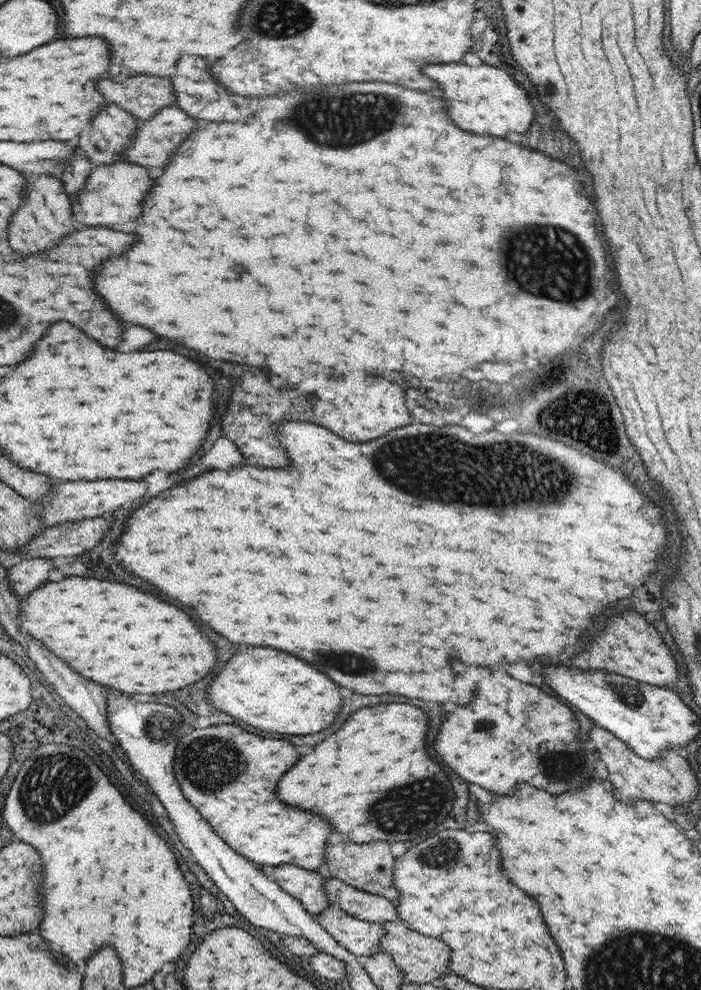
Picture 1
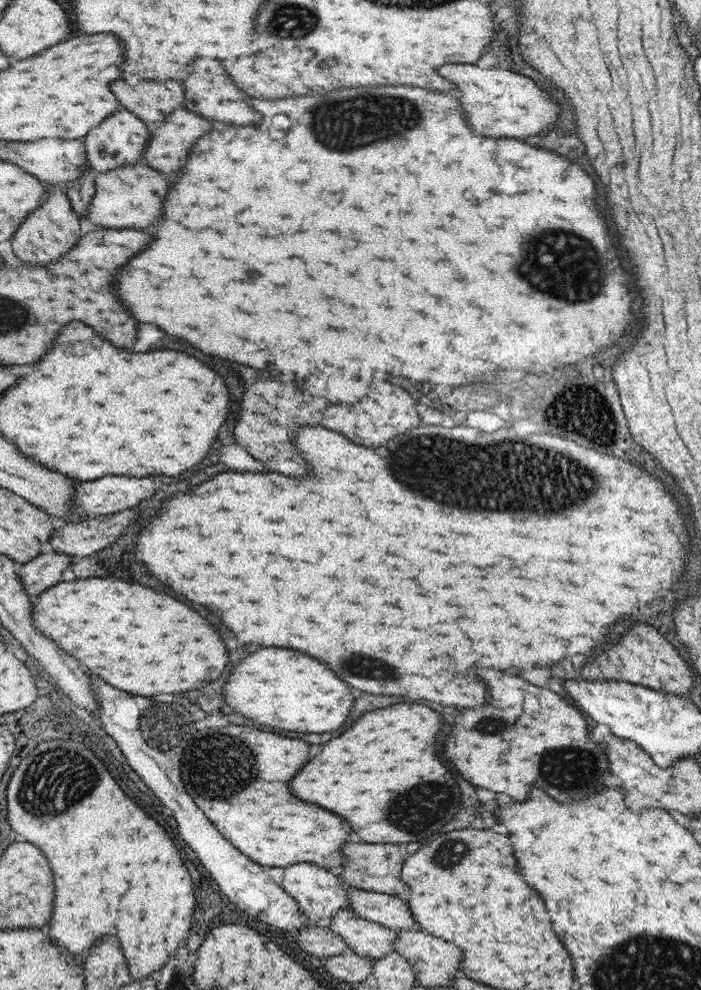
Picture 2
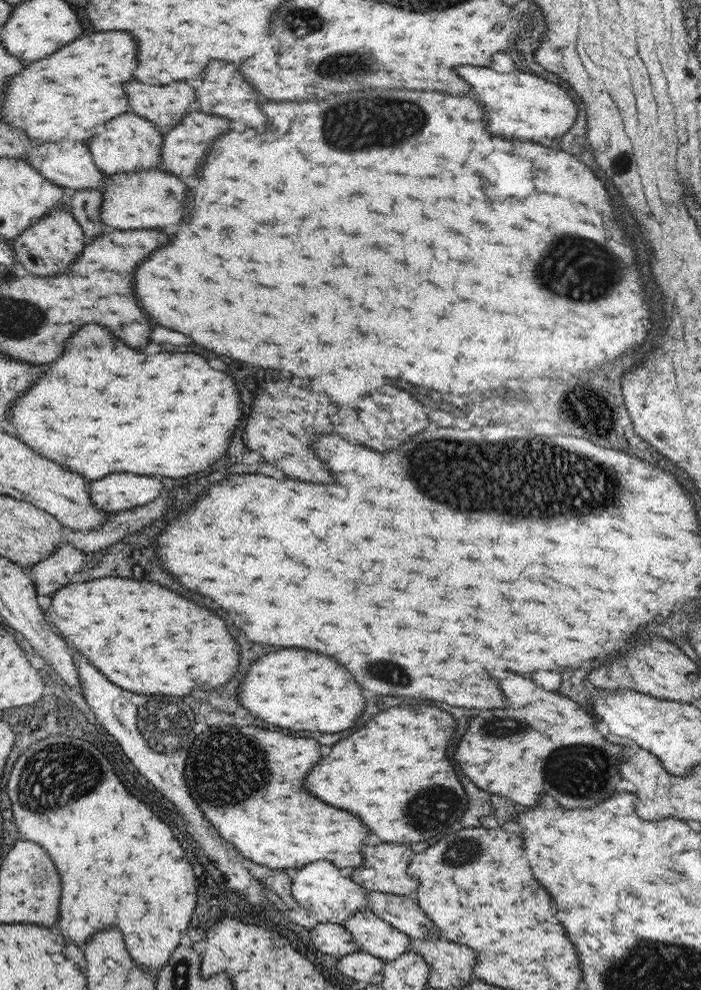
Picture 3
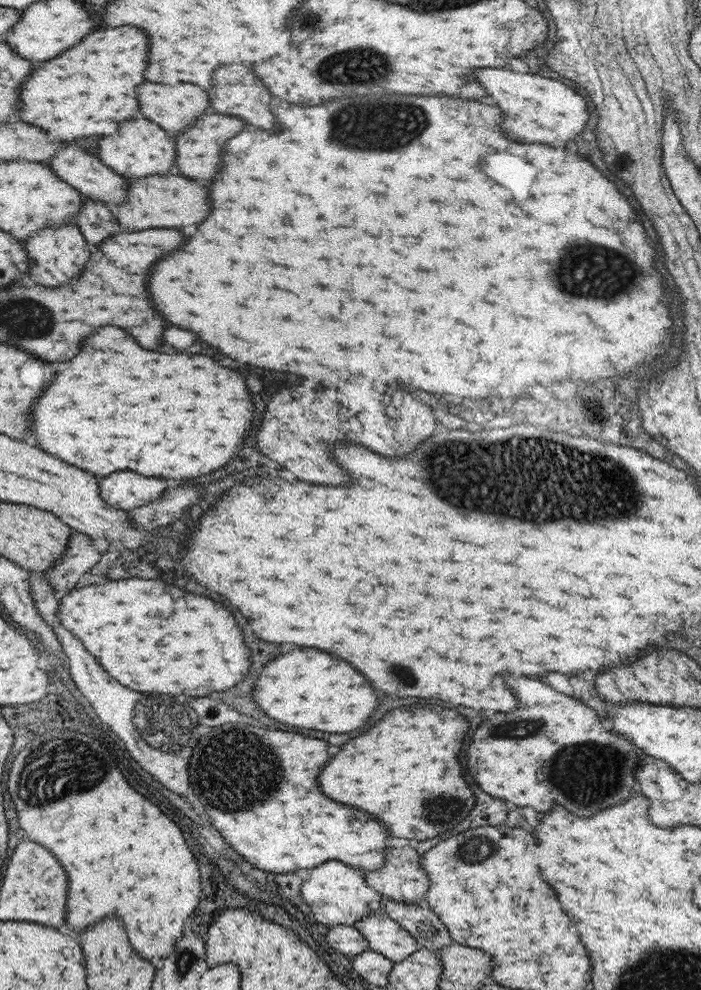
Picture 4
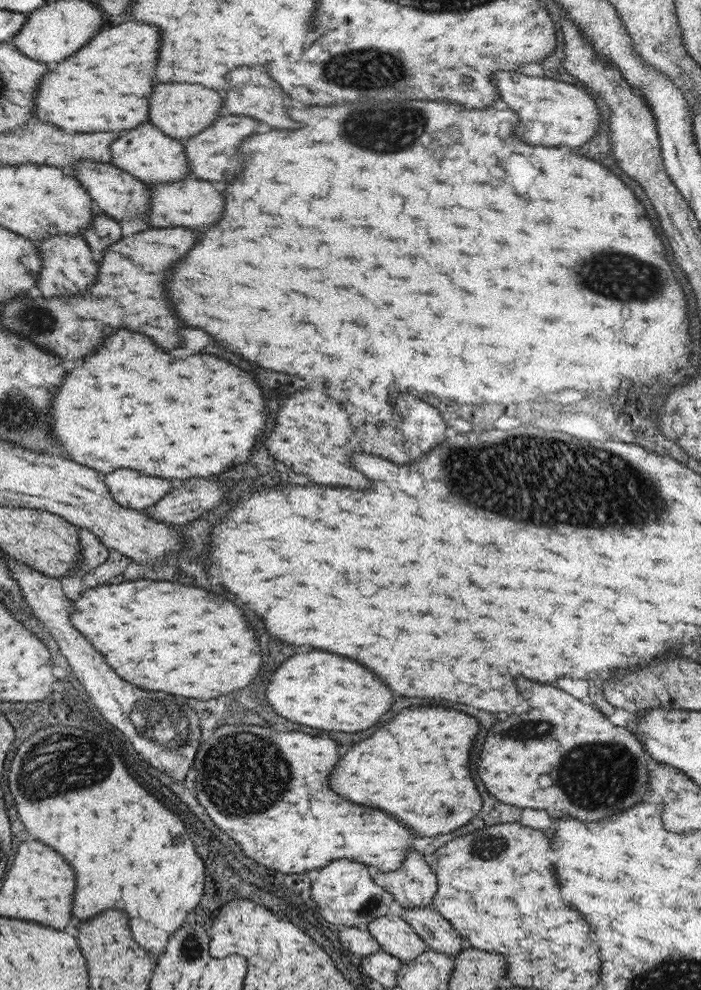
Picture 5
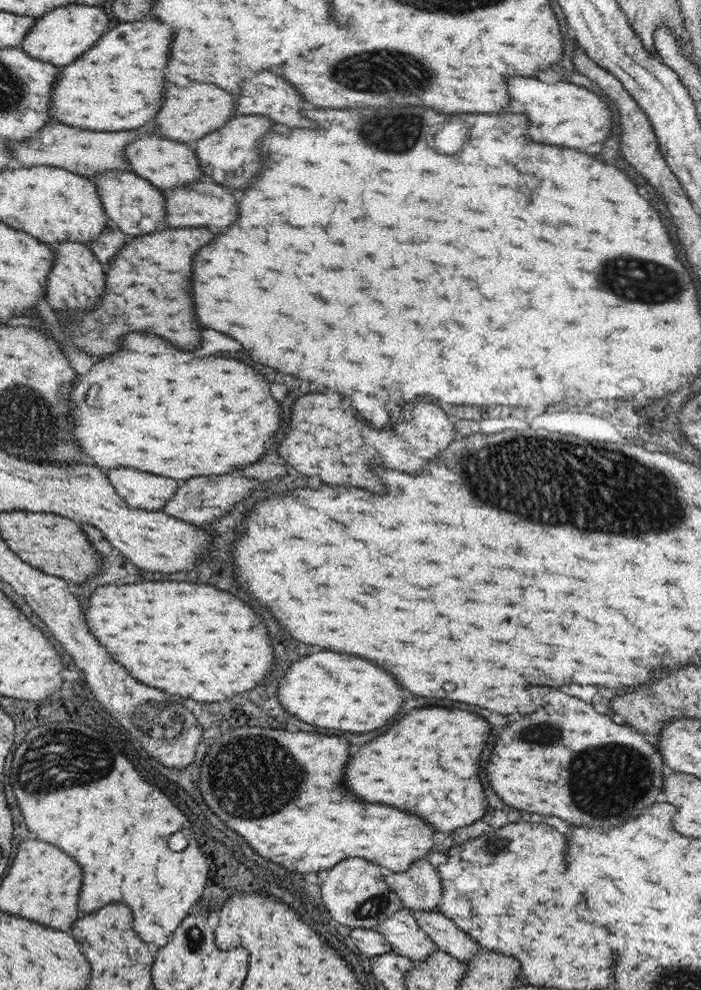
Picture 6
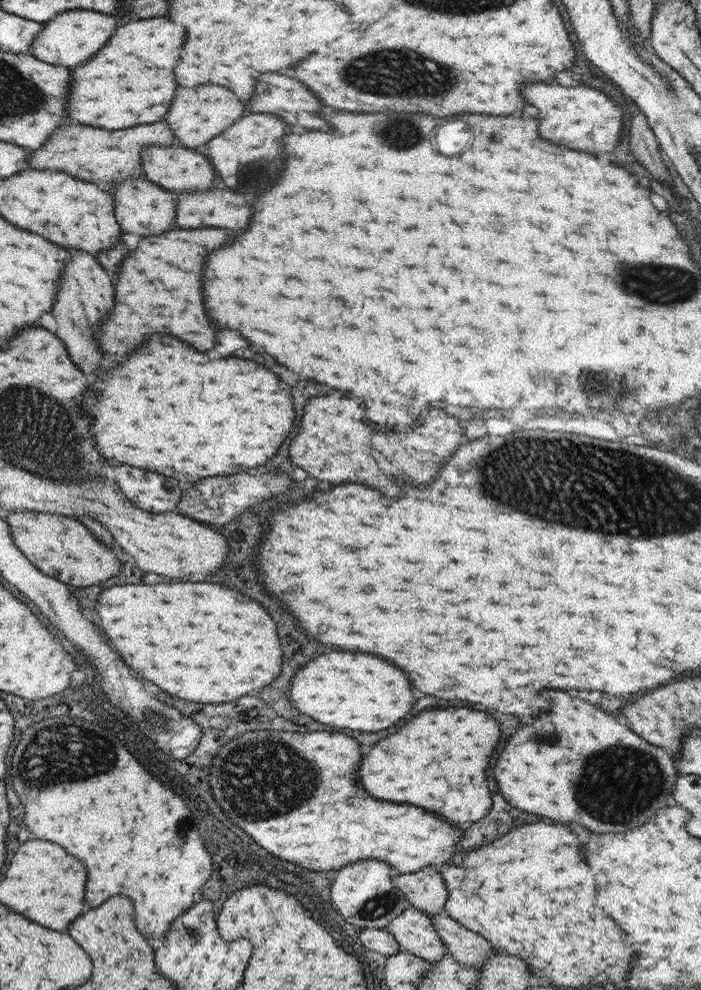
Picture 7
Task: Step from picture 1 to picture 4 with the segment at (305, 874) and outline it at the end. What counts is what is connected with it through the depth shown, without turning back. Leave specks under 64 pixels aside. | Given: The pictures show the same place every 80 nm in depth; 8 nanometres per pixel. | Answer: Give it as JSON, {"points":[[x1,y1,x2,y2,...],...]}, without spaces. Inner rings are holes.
{"points":[[329,861,308,872,302,881,300,894,316,920,330,926,354,925,366,916,382,912,385,896,366,882,363,870,350,868,342,862]]}

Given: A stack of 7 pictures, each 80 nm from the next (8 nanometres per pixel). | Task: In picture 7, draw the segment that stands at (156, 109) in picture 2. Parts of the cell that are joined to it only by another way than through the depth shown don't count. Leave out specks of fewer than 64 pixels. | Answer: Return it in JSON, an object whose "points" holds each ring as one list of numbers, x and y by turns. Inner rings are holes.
{"points":[[206,84,196,88,182,88,182,92,178,92,178,100,174,100,174,112,170,112,166,122,171,126,181,146,203,151,206,148,206,142,233,126,246,114,244,110,246,106,230,90,222,86]]}

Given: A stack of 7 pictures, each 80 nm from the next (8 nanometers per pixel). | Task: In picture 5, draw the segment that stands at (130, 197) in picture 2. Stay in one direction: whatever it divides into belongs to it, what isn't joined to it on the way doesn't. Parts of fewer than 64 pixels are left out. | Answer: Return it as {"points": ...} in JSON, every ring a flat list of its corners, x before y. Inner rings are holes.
{"points":[[188,176,178,182,147,184,151,190,151,209,145,222,152,228,174,228,174,226,208,226,216,224,224,214,224,196,214,184,204,182,196,176]]}

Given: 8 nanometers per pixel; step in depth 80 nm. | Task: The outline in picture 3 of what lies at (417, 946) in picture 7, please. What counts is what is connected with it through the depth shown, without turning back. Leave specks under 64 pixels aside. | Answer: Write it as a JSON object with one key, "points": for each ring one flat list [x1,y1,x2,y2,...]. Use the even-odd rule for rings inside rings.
{"points":[[362,910,353,912,342,926,358,943,358,951,390,961,409,950,411,938,388,923,372,911]]}

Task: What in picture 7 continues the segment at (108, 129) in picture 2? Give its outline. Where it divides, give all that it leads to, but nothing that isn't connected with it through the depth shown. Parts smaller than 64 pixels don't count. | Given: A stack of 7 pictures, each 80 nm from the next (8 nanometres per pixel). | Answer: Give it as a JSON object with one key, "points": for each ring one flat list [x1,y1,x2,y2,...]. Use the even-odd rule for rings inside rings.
{"points":[[174,144,173,146,147,146,141,157,146,179,174,194,209,190,216,182,220,182,213,162,203,151]]}

